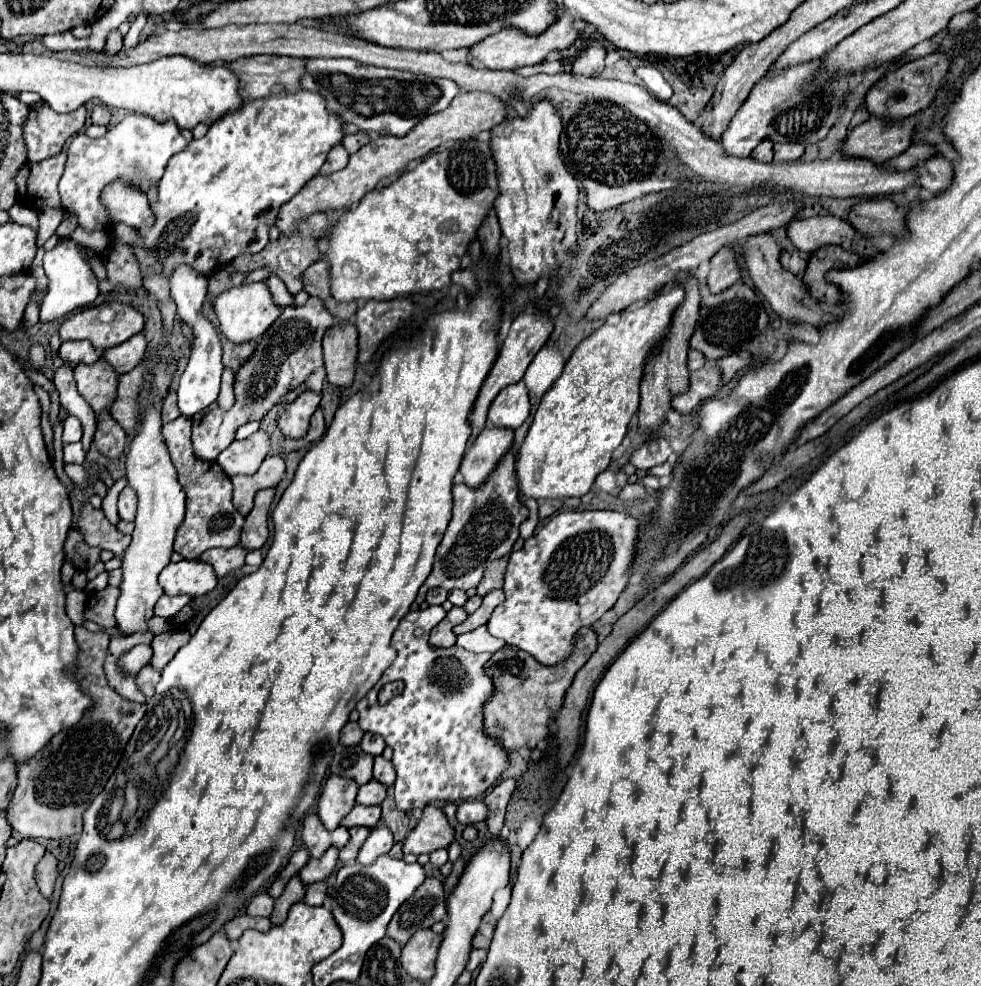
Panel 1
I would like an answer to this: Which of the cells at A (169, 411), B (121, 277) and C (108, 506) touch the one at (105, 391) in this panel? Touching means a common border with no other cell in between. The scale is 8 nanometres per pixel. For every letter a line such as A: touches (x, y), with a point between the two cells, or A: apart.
A: apart
B: apart
C: apart

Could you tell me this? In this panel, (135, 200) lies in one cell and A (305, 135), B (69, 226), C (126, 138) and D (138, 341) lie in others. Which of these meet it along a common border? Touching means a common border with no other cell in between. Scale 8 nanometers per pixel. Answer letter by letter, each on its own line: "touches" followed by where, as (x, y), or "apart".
A: touches (154, 220)
B: apart
C: touches (114, 182)
D: apart

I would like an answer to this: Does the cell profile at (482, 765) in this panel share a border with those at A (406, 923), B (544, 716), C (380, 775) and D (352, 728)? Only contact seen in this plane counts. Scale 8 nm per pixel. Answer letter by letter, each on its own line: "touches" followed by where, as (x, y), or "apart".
A: apart
B: touches (483, 705)
C: touches (394, 771)
D: touches (360, 727)

